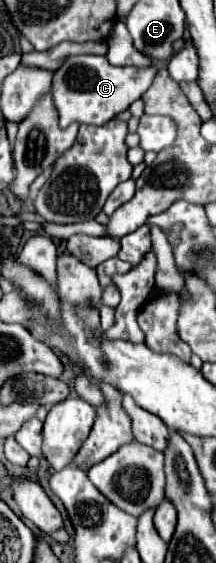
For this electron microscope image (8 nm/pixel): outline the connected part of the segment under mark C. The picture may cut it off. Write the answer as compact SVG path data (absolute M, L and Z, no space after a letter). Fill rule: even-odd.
M79 54L69 56L57 72L53 72L51 98L59 112L59 126L67 128L71 122L103 126L119 112L125 112L149 88L157 68L151 64L145 70L111 66L105 56Z

